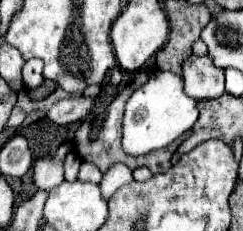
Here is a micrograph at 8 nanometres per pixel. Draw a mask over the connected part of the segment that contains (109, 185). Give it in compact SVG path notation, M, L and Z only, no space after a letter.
M113 164L101 180L101 194L105 200L109 200L121 186L127 186L129 182L133 182L133 172L131 168L127 168L125 164Z

